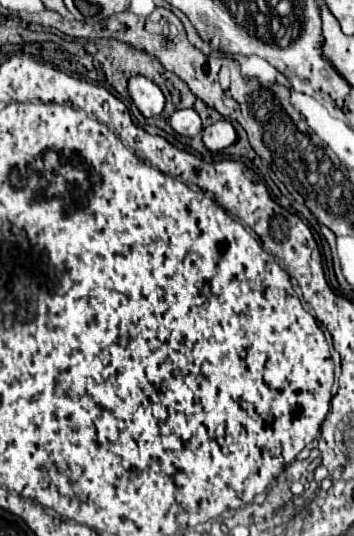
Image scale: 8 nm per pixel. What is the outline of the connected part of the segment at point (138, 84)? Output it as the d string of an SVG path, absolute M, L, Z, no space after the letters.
M144 75L130 77L128 93L144 117L158 117L162 113L164 93L154 81L146 79Z

